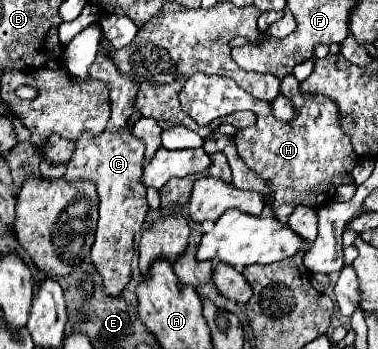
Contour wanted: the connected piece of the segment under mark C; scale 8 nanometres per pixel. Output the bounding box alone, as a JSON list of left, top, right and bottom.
[65,48,149,296]

